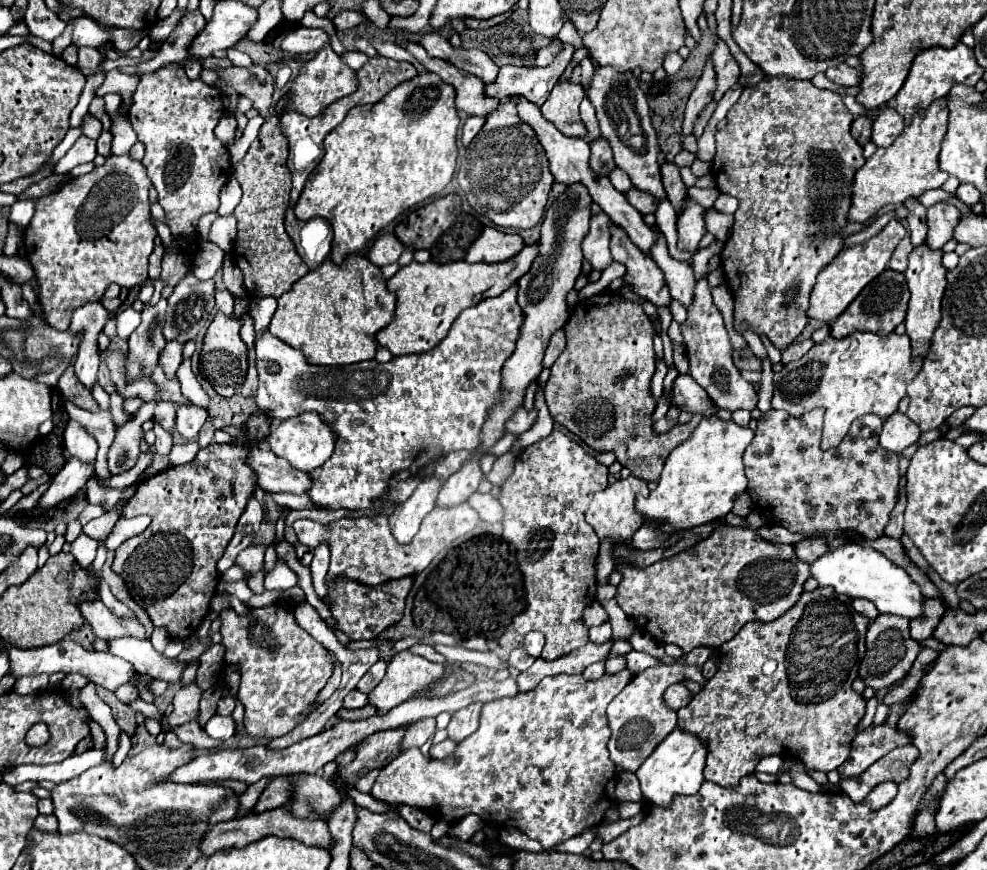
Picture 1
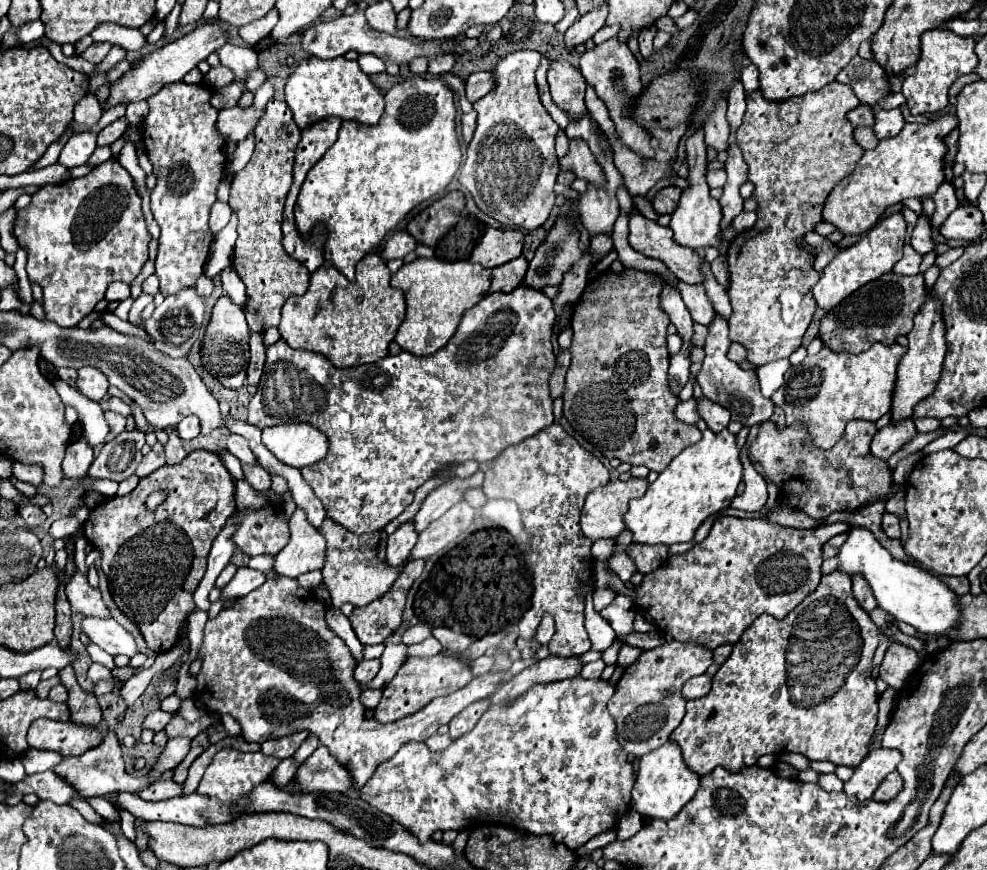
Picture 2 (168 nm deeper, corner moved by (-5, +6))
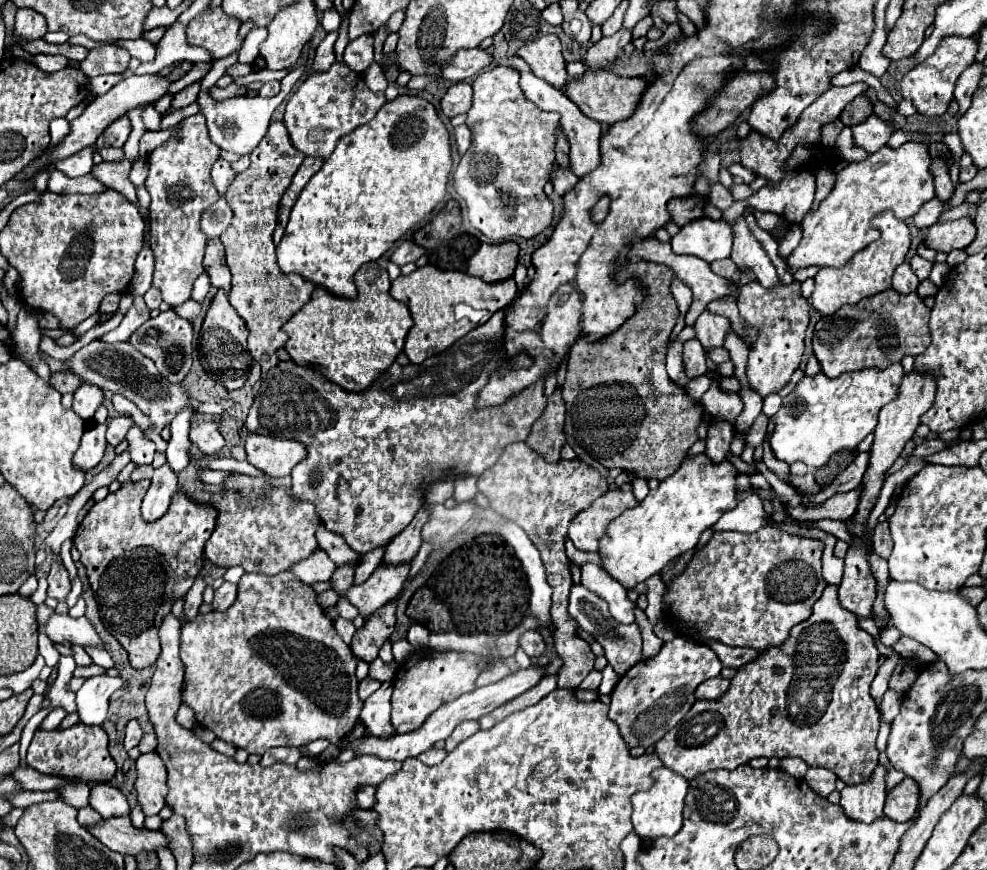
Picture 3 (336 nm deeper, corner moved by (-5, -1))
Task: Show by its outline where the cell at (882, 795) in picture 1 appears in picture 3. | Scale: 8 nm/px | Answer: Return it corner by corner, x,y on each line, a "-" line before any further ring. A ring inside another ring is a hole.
905,777
897,787
893,787
887,793
887,801
885,801
885,817
889,817
891,821
897,823
905,823
915,819
915,813
919,809
919,785
917,781

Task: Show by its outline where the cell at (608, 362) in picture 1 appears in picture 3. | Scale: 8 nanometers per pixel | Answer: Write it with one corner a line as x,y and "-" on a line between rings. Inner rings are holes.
639,261
627,263
617,273
619,283
623,283
627,277
635,277
647,287
645,303
641,303
637,313
607,339
601,339
599,343
589,343
581,337
569,351
567,381
563,385
563,399
567,407
565,433
571,435
593,459
597,459
607,469
619,467
633,473
635,477
655,477
663,481
681,467
689,447
699,439
697,427
703,419
705,409
699,401
689,399
687,391
673,383
665,371
669,335
679,319
677,301
671,295
671,281
675,279
675,273
667,265

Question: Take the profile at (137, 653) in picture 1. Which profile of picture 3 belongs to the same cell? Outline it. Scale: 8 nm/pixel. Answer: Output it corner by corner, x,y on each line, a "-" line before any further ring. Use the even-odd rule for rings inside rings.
53,613
45,625
39,625
39,629
45,631
45,635
53,641
53,643
61,643
61,645
81,645
81,647
105,647
103,641
99,639
95,627
87,621
87,617
79,617
79,619
71,619
69,615
61,615
61,613

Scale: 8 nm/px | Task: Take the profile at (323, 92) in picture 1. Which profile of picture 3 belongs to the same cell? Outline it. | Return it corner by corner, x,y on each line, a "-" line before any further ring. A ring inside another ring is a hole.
333,63
327,73
309,75
299,85
287,103
285,127
297,151
307,157
319,157
325,161
333,153
337,141
343,135
349,135
355,127
369,123
383,107
383,103
385,95
373,93
359,73
351,71
345,63

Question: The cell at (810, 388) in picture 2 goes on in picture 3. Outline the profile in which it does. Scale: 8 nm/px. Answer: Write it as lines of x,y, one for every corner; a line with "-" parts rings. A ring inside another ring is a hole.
901,363
885,371
861,369
829,379
823,373
817,377
803,377
797,389
783,399
781,409
775,413
775,431
769,439
771,451
779,461
801,461
813,469
823,467
829,457
843,449
857,449
857,445
875,429
877,415
883,405
899,395
903,379

